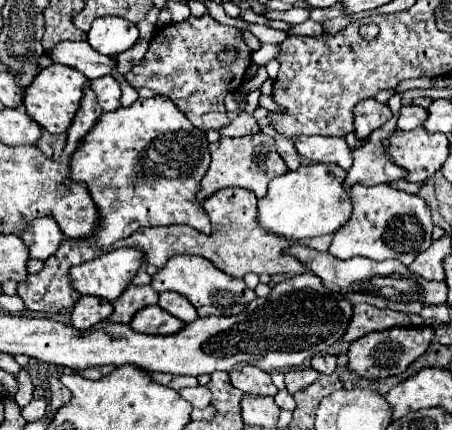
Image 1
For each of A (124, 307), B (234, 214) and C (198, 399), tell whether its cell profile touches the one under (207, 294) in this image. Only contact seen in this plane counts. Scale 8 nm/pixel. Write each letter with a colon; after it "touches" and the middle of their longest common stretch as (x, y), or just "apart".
A: touches (153, 288)
B: touches (206, 259)
C: apart

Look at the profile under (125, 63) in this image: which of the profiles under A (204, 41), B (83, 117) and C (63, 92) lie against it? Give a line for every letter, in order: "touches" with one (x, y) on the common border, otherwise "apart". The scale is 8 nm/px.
A: touches (139, 61)
B: apart
C: apart

